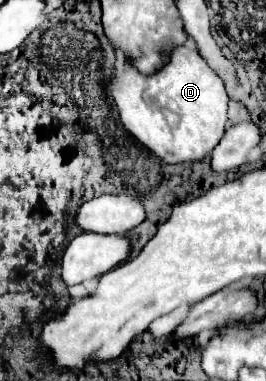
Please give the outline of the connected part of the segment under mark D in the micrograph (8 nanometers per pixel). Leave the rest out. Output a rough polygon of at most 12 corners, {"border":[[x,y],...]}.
{"border":[[175,46],[155,74],[107,80],[125,130],[167,164],[205,158],[227,122],[221,78]]}

